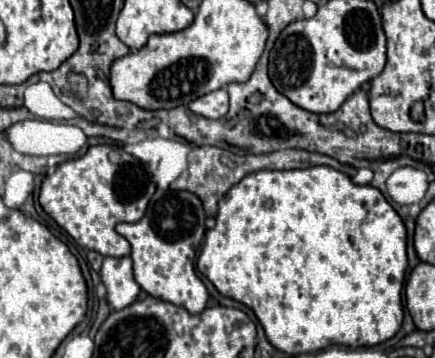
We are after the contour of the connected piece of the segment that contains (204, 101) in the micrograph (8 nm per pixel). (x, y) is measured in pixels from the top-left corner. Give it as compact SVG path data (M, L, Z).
M226 89L206 93L198 99L194 99L188 107L196 115L202 115L208 119L220 119L220 117L224 117L224 113L228 113L228 93L226 93Z

